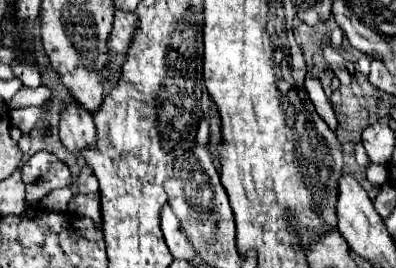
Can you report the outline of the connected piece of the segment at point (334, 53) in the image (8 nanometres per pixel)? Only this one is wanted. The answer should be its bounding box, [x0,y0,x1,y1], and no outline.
[321,44,352,85]

